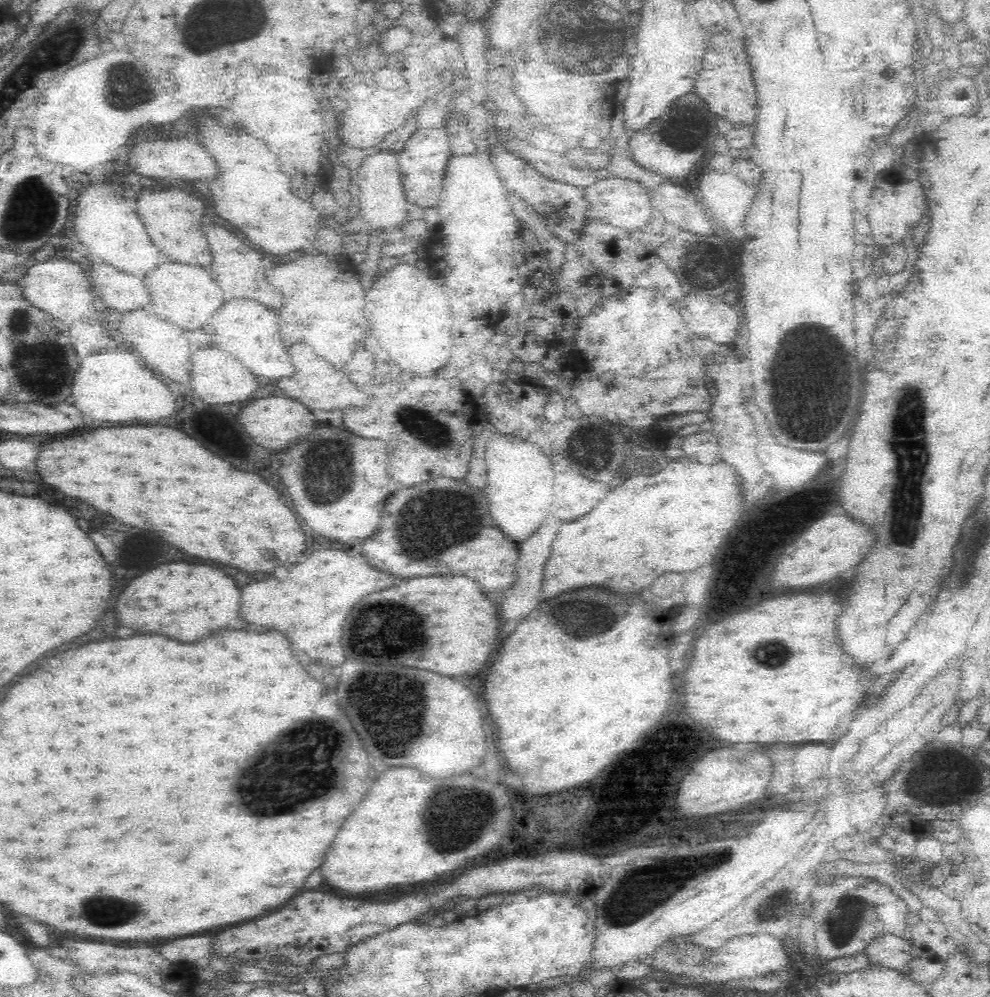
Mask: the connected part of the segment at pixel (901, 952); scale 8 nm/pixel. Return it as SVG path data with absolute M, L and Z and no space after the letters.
M884 935L875 938L865 952L869 956L873 966L885 966L894 969L900 974L909 975L912 960L912 943L910 938L896 938L892 935Z

